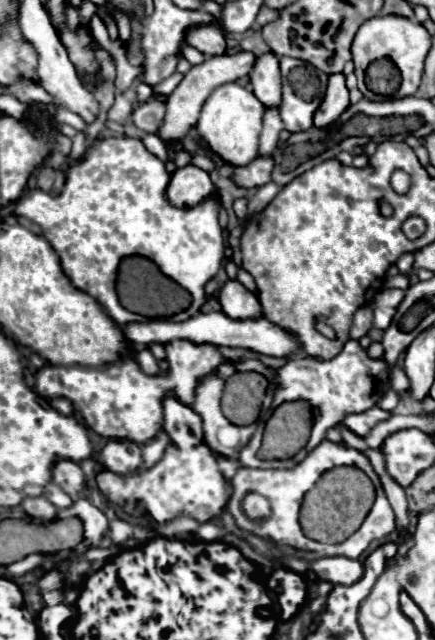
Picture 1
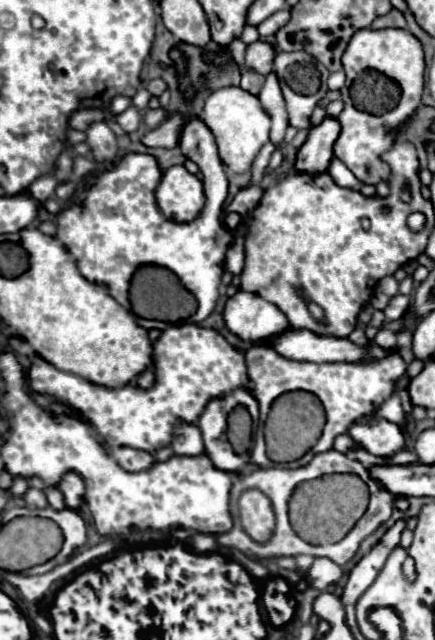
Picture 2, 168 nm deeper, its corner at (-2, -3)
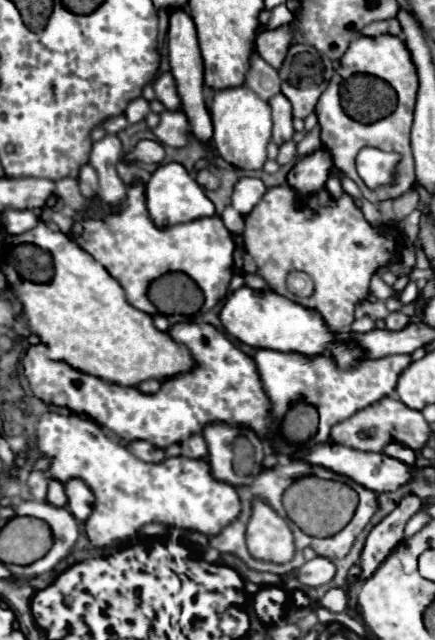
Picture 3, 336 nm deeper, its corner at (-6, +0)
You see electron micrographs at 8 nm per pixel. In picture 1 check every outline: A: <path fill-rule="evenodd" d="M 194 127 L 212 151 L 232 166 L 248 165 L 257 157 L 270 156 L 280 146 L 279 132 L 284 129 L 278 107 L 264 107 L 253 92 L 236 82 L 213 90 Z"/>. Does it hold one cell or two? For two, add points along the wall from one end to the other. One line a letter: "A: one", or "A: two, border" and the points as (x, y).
A: two, border (266, 107), (262, 114), (262, 124), (258, 139), (258, 153), (260, 155)

